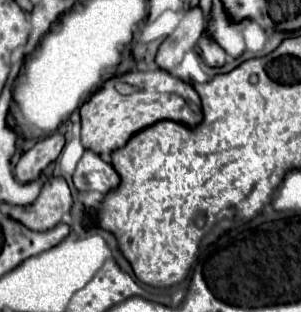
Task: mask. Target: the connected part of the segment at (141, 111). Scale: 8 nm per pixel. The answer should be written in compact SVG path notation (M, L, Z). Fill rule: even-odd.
M151 70L151 72L129 72L119 78L111 78L105 82L101 90L97 90L89 102L81 106L81 142L87 150L93 150L101 158L109 160L109 156L123 148L129 138L139 134L141 130L161 122L173 120L187 128L201 124L201 98L191 82L183 82L181 78L171 76L165 70ZM117 82L125 82L133 86L133 94L123 96L115 86Z

